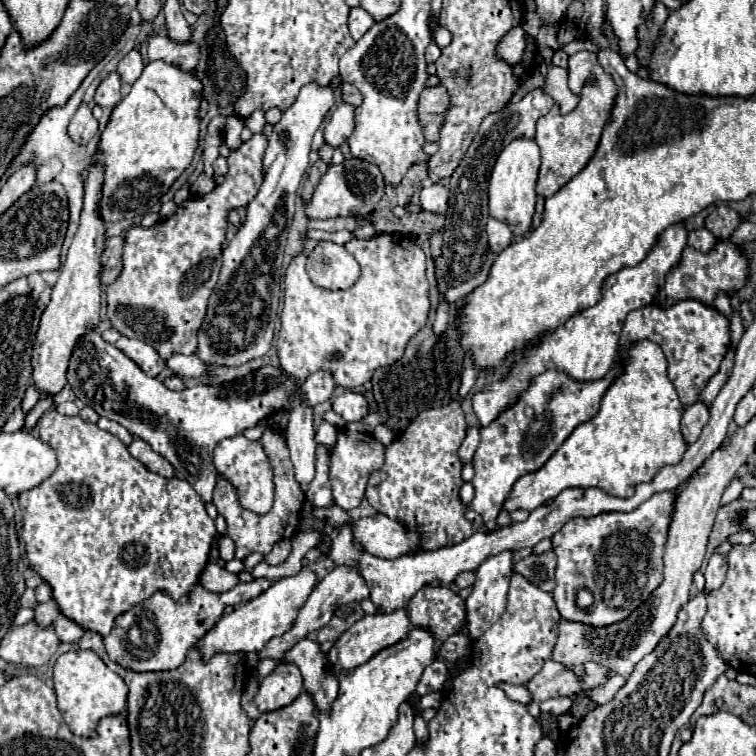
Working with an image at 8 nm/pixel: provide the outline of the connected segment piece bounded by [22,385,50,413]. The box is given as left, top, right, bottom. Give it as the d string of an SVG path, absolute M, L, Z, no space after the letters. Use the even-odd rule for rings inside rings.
M34 385L28 387L28 389L26 389L26 395L24 395L24 401L22 401L22 409L28 413L40 399L44 399L44 397L48 397L48 395L50 395L50 393L44 393L44 391L36 389Z

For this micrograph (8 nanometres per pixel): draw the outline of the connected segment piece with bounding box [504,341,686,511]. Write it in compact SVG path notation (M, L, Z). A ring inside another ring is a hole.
M652 341L632 343L620 367L622 371L604 393L598 413L578 425L542 469L516 481L504 503L506 511L532 511L570 487L600 487L610 495L630 497L638 483L652 481L664 465L676 465L682 459L686 451L680 433L684 407L666 375L662 349Z

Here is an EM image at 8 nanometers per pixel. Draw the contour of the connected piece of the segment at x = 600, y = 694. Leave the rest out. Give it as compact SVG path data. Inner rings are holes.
M614 675L606 685L602 685L602 687L598 687L596 691L594 691L594 703L596 705L604 705L604 703L608 703L614 695L616 695L616 691L624 685L624 677L622 675Z

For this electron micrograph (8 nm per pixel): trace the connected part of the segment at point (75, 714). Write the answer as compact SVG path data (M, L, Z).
M68 651L58 657L54 665L54 691L58 697L58 709L72 729L82 737L92 737L96 723L114 713L126 711L128 685L124 679L106 667L106 663L94 651Z

